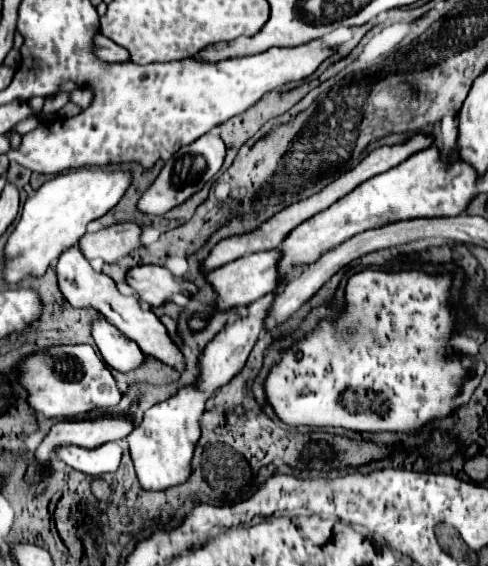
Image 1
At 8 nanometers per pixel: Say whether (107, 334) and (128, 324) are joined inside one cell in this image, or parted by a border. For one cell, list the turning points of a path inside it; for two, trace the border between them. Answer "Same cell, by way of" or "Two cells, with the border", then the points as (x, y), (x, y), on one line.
Two cells, with the border (102, 317), (114, 325), (114, 327), (117, 327), (129, 340), (135, 341), (138, 347), (145, 353), (145, 356)

